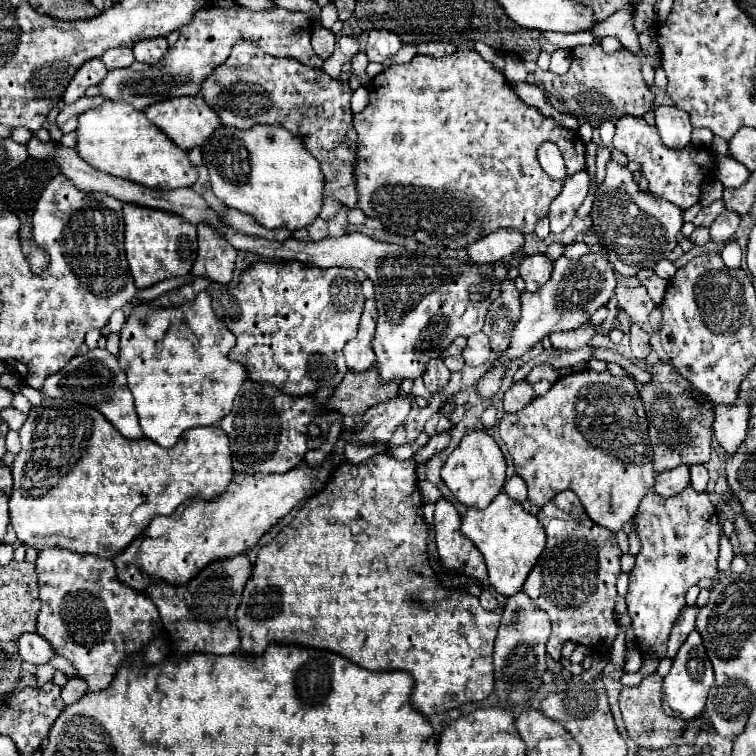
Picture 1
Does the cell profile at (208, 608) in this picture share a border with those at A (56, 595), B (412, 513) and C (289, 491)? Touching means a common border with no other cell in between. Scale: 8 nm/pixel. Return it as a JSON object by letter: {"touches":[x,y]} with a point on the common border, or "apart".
{"A":{"touches":[156,608]},"B":{"touches":[237,608]},"C":{"touches":[194,575]}}

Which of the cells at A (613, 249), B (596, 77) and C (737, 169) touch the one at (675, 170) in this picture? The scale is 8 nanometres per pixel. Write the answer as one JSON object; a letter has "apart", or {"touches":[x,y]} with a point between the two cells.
{"A":{"touches":[665,199]},"B":{"touches":[629,115]},"C":{"touches":[714,165]}}

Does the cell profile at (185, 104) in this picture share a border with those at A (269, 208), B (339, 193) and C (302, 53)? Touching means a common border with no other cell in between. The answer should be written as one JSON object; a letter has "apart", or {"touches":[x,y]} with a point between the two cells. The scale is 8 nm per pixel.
{"A":{"touches":[209,137]},"B":{"touches":[211,107]},"C":{"touches":[170,97]}}

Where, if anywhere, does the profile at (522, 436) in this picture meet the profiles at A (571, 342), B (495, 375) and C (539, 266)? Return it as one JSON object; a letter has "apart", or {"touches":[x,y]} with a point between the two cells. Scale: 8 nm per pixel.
{"A":"apart","B":"apart","C":"apart"}

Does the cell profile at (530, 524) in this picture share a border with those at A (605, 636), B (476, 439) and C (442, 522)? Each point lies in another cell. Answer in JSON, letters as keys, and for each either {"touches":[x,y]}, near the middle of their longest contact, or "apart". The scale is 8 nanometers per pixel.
{"A":{"touches":[540,553]},"B":{"touches":[488,505]},"C":{"touches":[475,547]}}

